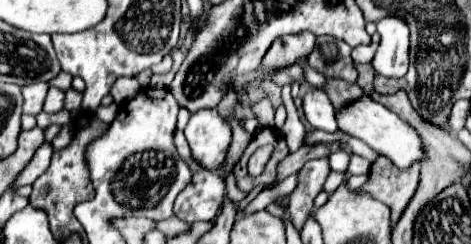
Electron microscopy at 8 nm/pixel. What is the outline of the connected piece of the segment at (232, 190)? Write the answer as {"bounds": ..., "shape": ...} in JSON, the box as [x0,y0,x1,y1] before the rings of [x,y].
{"bounds":[225,173,247,203],"shape":[[[233,173],[227,176],[225,179],[226,184],[226,196],[230,198],[235,203],[239,203],[241,200],[243,200],[247,194],[240,191],[236,185],[235,176]]]}

